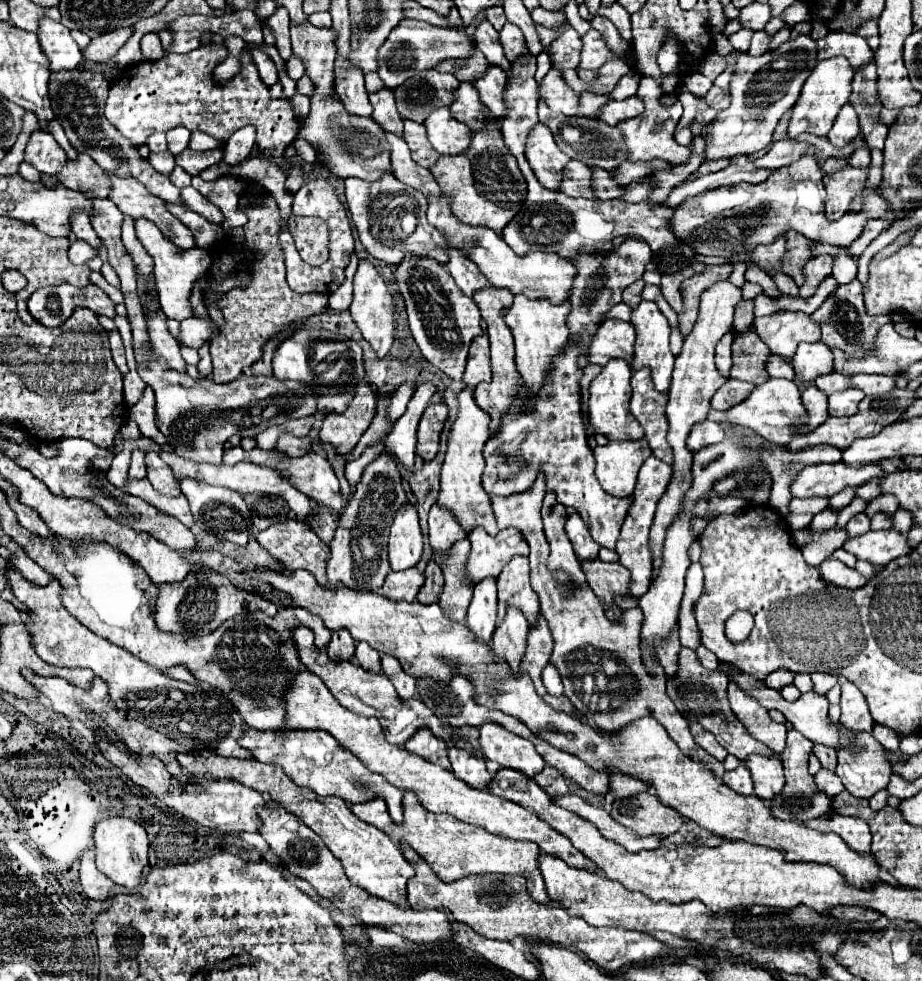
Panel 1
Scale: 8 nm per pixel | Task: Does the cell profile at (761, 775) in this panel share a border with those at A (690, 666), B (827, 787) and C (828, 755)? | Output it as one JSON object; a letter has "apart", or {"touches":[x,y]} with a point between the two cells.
{"A":{"touches":[761,754]},"B":"apart","C":"apart"}

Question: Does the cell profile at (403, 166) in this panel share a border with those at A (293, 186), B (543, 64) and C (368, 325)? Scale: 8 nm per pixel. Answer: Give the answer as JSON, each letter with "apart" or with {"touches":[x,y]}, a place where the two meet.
{"A":"apart","B":"apart","C":"apart"}

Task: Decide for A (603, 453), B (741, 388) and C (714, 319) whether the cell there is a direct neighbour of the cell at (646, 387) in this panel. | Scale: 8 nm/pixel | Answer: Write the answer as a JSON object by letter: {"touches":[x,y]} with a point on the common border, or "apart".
{"A":{"touches":[648,445]},"B":"apart","C":{"touches":[667,430]}}

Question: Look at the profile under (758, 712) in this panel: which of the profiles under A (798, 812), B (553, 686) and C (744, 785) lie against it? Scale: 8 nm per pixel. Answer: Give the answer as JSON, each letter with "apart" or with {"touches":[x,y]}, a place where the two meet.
{"A":{"touches":[785,742]},"B":"apart","C":"apart"}

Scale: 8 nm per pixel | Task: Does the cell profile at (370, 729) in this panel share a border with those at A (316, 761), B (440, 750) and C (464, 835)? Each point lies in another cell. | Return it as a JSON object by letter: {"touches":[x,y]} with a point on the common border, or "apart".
{"A":{"touches":[350,752]},"B":{"touches":[426,759]},"C":{"touches":[470,823]}}

